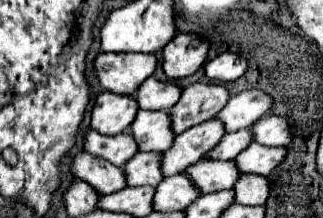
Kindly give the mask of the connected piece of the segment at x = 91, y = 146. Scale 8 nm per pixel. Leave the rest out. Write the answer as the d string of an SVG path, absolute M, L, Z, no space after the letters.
M91 129L85 137L85 151L123 167L123 163L127 163L127 159L131 159L135 153L139 153L139 147L135 147L135 139L129 131L109 137L109 135L101 135Z

